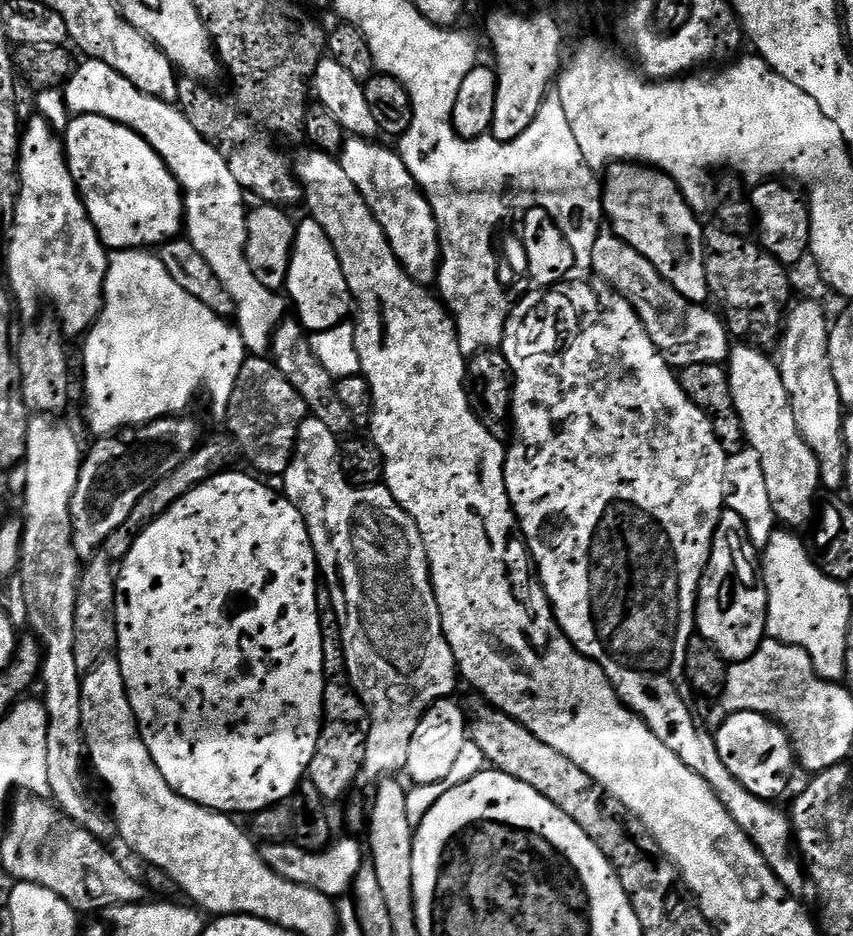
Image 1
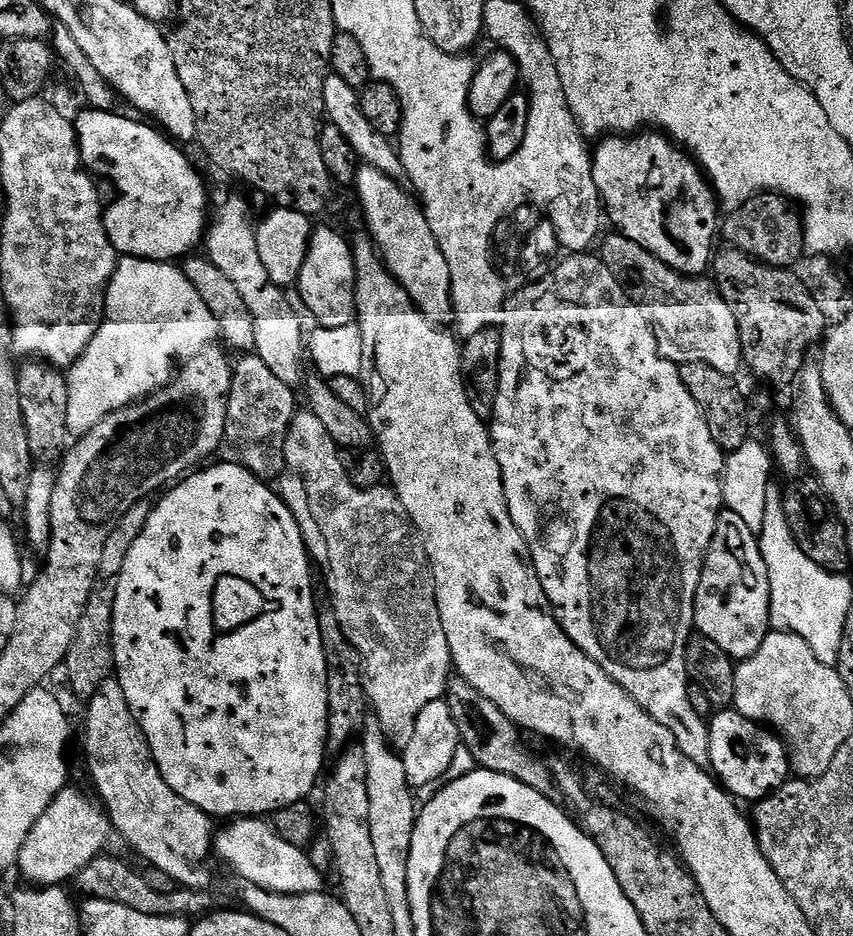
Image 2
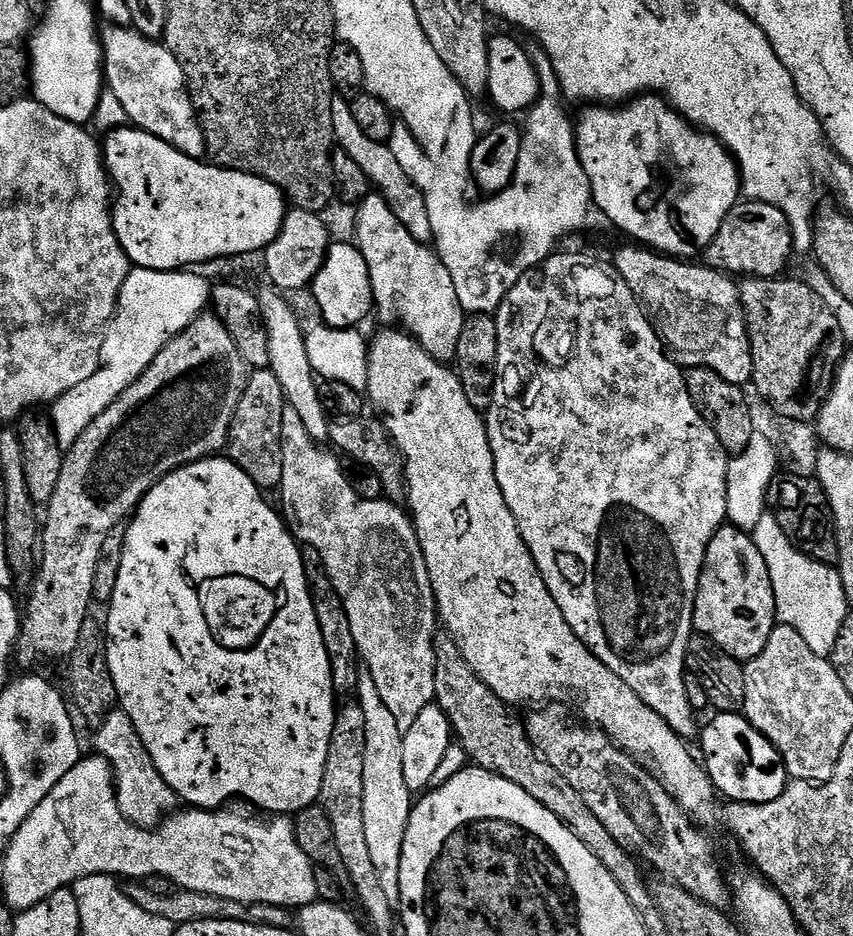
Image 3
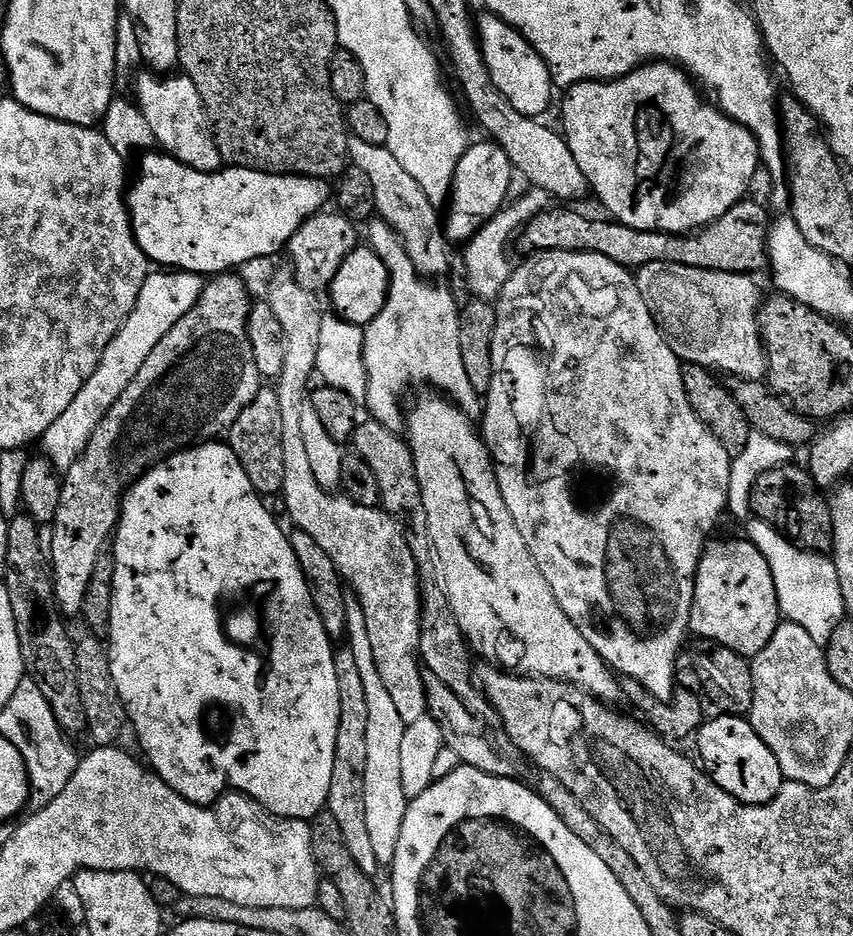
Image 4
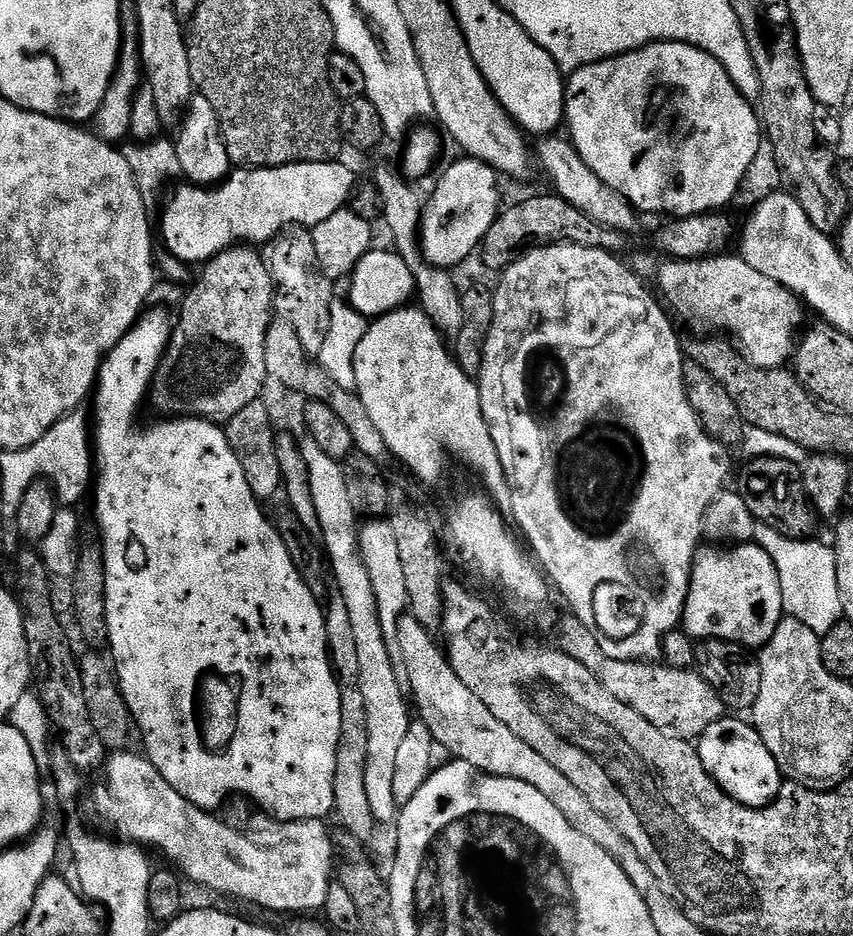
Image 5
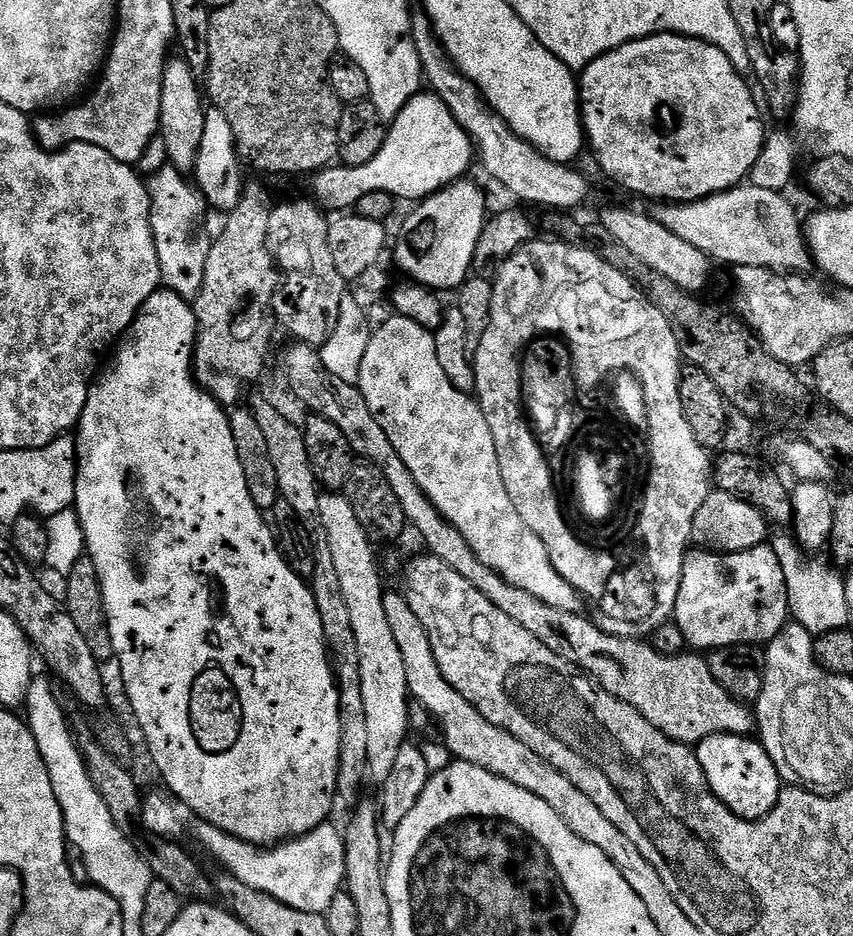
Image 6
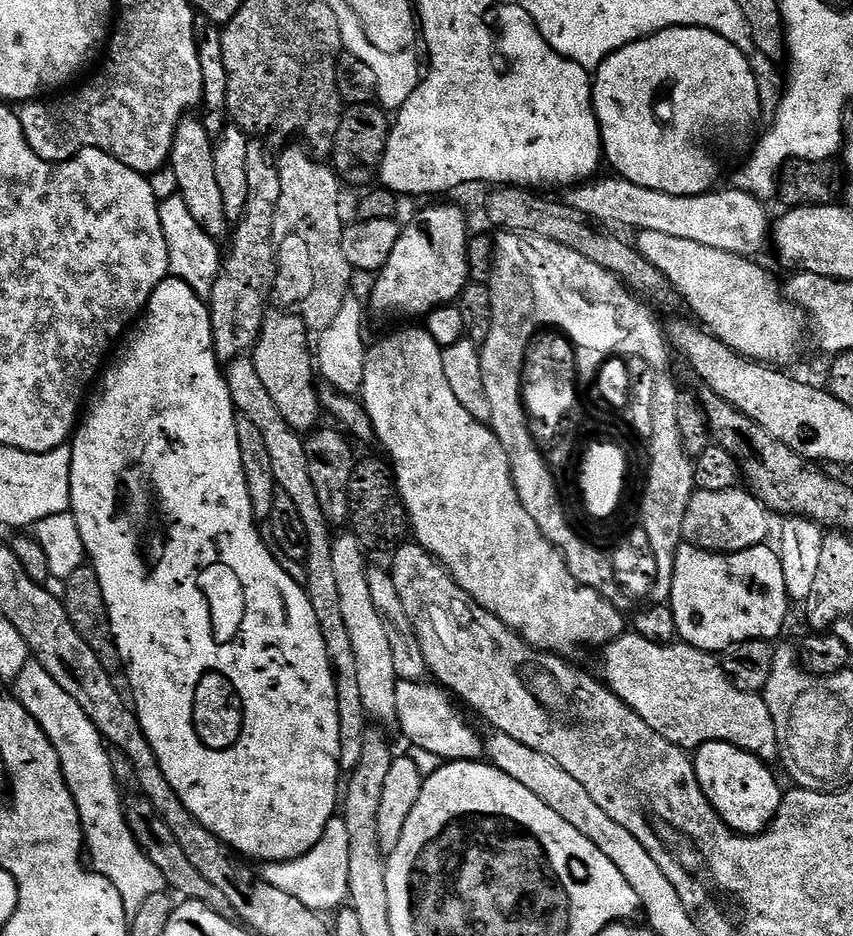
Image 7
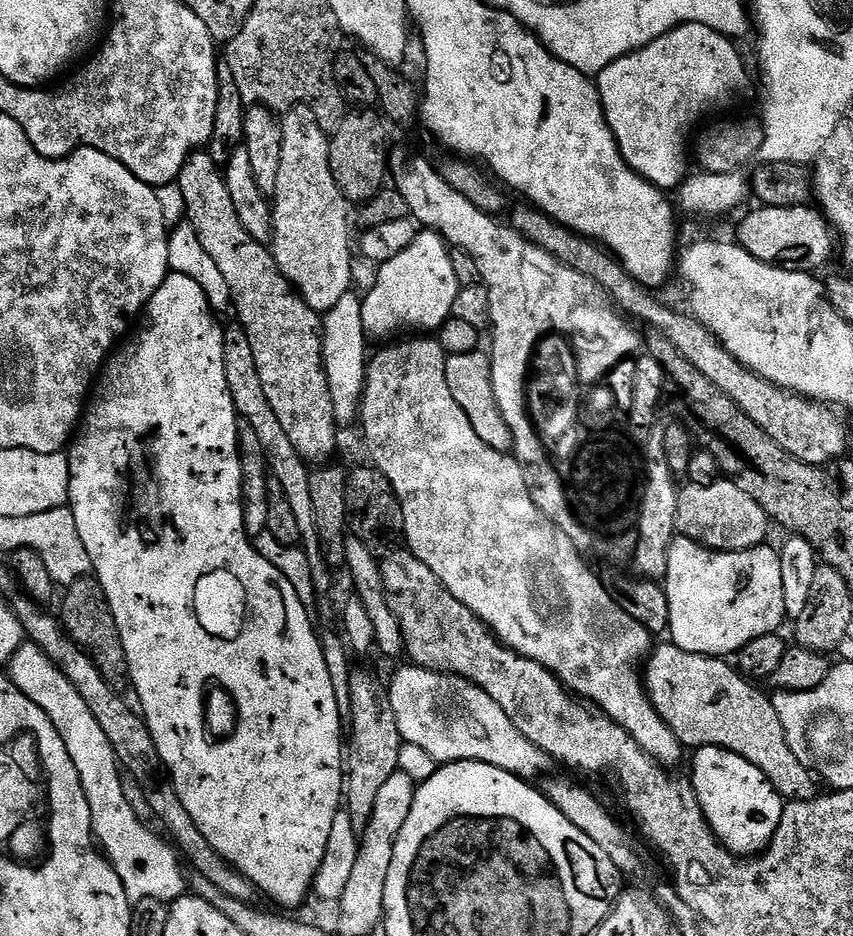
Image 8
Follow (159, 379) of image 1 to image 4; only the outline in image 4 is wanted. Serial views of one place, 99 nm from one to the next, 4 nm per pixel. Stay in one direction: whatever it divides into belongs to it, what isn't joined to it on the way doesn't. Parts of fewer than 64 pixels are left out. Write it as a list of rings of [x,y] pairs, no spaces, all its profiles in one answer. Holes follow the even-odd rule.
[[[156,270],[148,275],[142,290],[138,294],[138,302],[134,310],[124,319],[124,324],[118,330],[118,334],[106,346],[106,354],[102,354],[102,362],[98,362],[98,370],[90,374],[90,382],[78,390],[74,402],[70,402],[69,408],[59,416],[58,422],[46,430],[42,437],[43,455],[52,461],[52,465],[58,470],[67,470],[74,466],[74,462],[86,450],[98,422],[114,406],[116,399],[134,382],[142,362],[150,358],[154,346],[170,334],[170,330],[179,320],[187,314],[198,302],[202,294],[205,277],[196,272],[181,272],[179,270]]]

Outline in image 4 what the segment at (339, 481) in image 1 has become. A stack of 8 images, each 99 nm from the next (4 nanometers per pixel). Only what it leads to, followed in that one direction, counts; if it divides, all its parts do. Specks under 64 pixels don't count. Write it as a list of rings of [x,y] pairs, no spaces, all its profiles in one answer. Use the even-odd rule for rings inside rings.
[[[272,280],[268,284],[266,303],[270,306],[270,310],[274,310],[274,315],[278,318],[278,322],[282,322],[282,330],[284,331],[284,369],[278,378],[278,383],[275,385],[276,393],[280,395],[278,398],[278,407],[282,409],[282,463],[286,465],[286,482],[284,483],[282,501],[284,500],[284,508],[288,511],[289,518],[296,523],[295,527],[301,532],[310,534],[310,538],[314,538],[314,542],[318,542],[318,546],[322,546],[322,550],[326,550],[326,554],[330,554],[330,558],[334,558],[334,566],[338,566],[338,570],[341,576],[344,577],[347,587],[351,591],[352,588],[356,591],[353,592],[354,599],[362,606],[362,614],[366,614],[366,634],[370,634],[370,650],[374,650],[374,662],[378,666],[378,674],[382,678],[386,690],[392,695],[402,722],[404,725],[408,725],[410,722],[418,722],[418,718],[428,715],[428,699],[426,698],[426,690],[424,689],[425,673],[422,671],[422,661],[418,655],[420,651],[420,579],[418,578],[418,566],[414,562],[414,554],[410,554],[410,546],[406,546],[406,538],[402,534],[398,522],[394,522],[394,518],[390,518],[388,513],[381,507],[358,506],[346,495],[330,494],[329,489],[323,488],[320,485],[318,478],[314,476],[313,467],[310,466],[310,457],[306,454],[306,445],[302,439],[302,410],[310,400],[310,385],[313,383],[313,381],[311,382],[312,376],[315,377],[317,375],[318,338],[324,336],[322,322],[324,321],[325,313],[323,311],[320,312],[320,304],[316,300],[319,300],[317,293],[306,290],[302,286],[295,284],[295,282],[288,281],[287,284],[284,280]]]

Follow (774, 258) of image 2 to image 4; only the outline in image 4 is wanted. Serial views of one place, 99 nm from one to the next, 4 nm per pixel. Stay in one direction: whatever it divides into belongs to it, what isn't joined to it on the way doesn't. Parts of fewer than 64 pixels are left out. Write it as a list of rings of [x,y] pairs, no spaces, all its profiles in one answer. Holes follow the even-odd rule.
[[[745,198],[735,204],[722,218],[713,224],[699,229],[695,234],[679,232],[651,232],[634,230],[611,218],[591,220],[580,212],[571,212],[571,207],[555,206],[539,212],[528,221],[518,233],[518,244],[524,254],[537,252],[589,252],[602,254],[618,266],[629,270],[638,270],[650,262],[666,262],[674,266],[690,266],[698,270],[711,272],[729,272],[730,274],[757,274],[769,267],[768,229],[770,227],[769,209],[753,198]]]

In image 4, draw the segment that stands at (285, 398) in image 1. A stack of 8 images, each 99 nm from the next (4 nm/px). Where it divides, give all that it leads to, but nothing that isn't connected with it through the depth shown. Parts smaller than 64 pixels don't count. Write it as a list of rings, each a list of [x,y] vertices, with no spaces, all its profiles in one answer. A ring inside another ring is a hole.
[[[261,387],[254,402],[238,414],[226,433],[228,447],[234,450],[238,462],[242,462],[242,470],[246,470],[250,486],[254,486],[256,495],[261,498],[279,497],[286,482],[286,465],[282,463],[282,409],[278,407],[279,397],[275,387]]]

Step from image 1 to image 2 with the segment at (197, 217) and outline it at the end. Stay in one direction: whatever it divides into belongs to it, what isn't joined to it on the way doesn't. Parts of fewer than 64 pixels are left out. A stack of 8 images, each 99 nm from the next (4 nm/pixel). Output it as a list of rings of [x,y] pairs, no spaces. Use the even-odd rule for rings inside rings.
[[[215,191],[211,193],[210,200],[214,211],[206,228],[206,256],[214,266],[218,266],[218,270],[222,270],[222,274],[226,274],[226,278],[230,278],[230,282],[234,282],[238,294],[242,294],[242,300],[252,311],[256,330],[255,355],[260,356],[262,362],[266,362],[266,366],[270,366],[270,370],[282,378],[282,382],[293,386],[303,385],[306,380],[306,332],[304,336],[299,314],[284,297],[285,289],[279,288],[270,274],[266,274],[266,266],[262,266],[254,220],[248,217],[247,202],[232,192]]]

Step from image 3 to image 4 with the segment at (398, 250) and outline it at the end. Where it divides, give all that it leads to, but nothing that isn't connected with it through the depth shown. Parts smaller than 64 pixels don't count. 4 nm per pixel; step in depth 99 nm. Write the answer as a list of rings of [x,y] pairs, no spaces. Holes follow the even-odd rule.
[[[373,218],[367,221],[368,240],[367,247],[371,248],[388,271],[388,297],[380,316],[374,318],[364,328],[364,365],[368,375],[368,399],[366,408],[369,408],[371,419],[377,420],[391,432],[400,432],[405,427],[406,416],[400,412],[400,399],[404,391],[411,384],[428,384],[429,389],[439,390],[456,407],[461,408],[468,419],[476,422],[484,415],[485,401],[474,390],[470,377],[466,375],[466,365],[462,363],[462,345],[458,334],[460,333],[461,305],[456,304],[456,296],[448,288],[439,288],[439,283],[420,275],[419,270],[410,262],[410,254],[406,254],[406,246],[402,246],[400,235],[395,232],[384,220]]]

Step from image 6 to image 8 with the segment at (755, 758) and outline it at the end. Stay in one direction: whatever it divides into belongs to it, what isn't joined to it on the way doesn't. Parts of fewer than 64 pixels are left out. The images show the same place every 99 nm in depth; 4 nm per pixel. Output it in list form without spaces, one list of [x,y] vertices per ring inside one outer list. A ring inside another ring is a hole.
[[[697,748],[692,760],[692,773],[690,779],[692,789],[696,791],[698,802],[702,806],[702,814],[708,825],[712,827],[712,833],[719,838],[721,844],[728,851],[741,858],[755,858],[767,848],[774,838],[774,834],[780,825],[780,819],[784,813],[785,799],[770,786],[766,774],[758,770],[758,766],[750,766],[746,758],[734,754],[725,748]]]

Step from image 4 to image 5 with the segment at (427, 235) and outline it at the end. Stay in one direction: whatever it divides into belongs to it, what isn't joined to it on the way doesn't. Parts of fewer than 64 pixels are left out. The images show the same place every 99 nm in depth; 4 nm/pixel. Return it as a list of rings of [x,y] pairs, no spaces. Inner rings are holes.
[[[380,168],[374,177],[376,189],[382,194],[382,224],[392,231],[396,239],[394,250],[410,266],[414,274],[414,282],[418,293],[418,304],[422,311],[428,315],[430,322],[445,338],[455,338],[462,330],[462,295],[461,289],[456,289],[452,281],[451,271],[435,268],[424,259],[424,253],[420,251],[420,214],[422,211],[422,196],[415,192],[413,185],[399,171],[391,172],[388,168]]]

